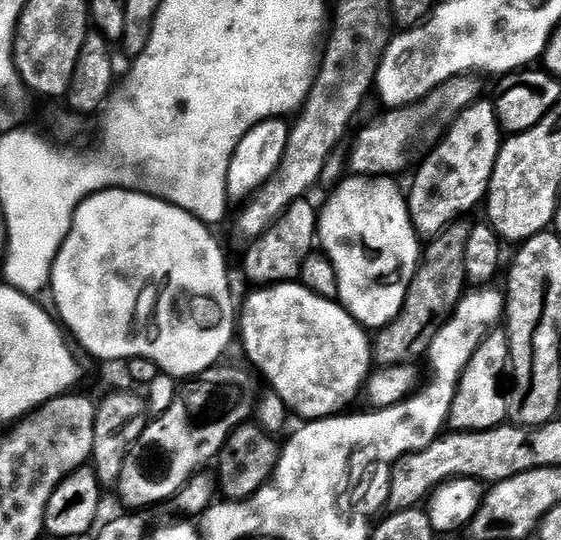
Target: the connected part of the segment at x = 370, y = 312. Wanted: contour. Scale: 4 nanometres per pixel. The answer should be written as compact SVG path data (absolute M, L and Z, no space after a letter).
M347 177L319 212L318 243L336 270L339 302L365 329L385 327L402 309L422 262L422 236L412 222L405 192L392 177Z

